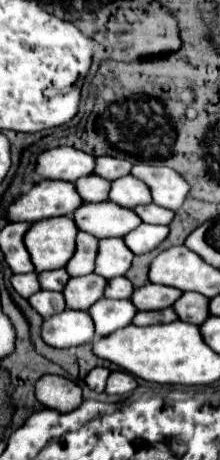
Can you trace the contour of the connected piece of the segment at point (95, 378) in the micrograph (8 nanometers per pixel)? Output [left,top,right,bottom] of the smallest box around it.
[86,366,110,392]

